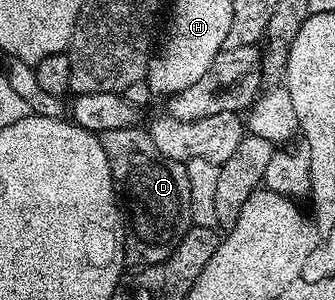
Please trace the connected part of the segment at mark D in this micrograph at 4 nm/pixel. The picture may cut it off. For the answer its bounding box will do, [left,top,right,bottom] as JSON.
[99,125,193,268]

